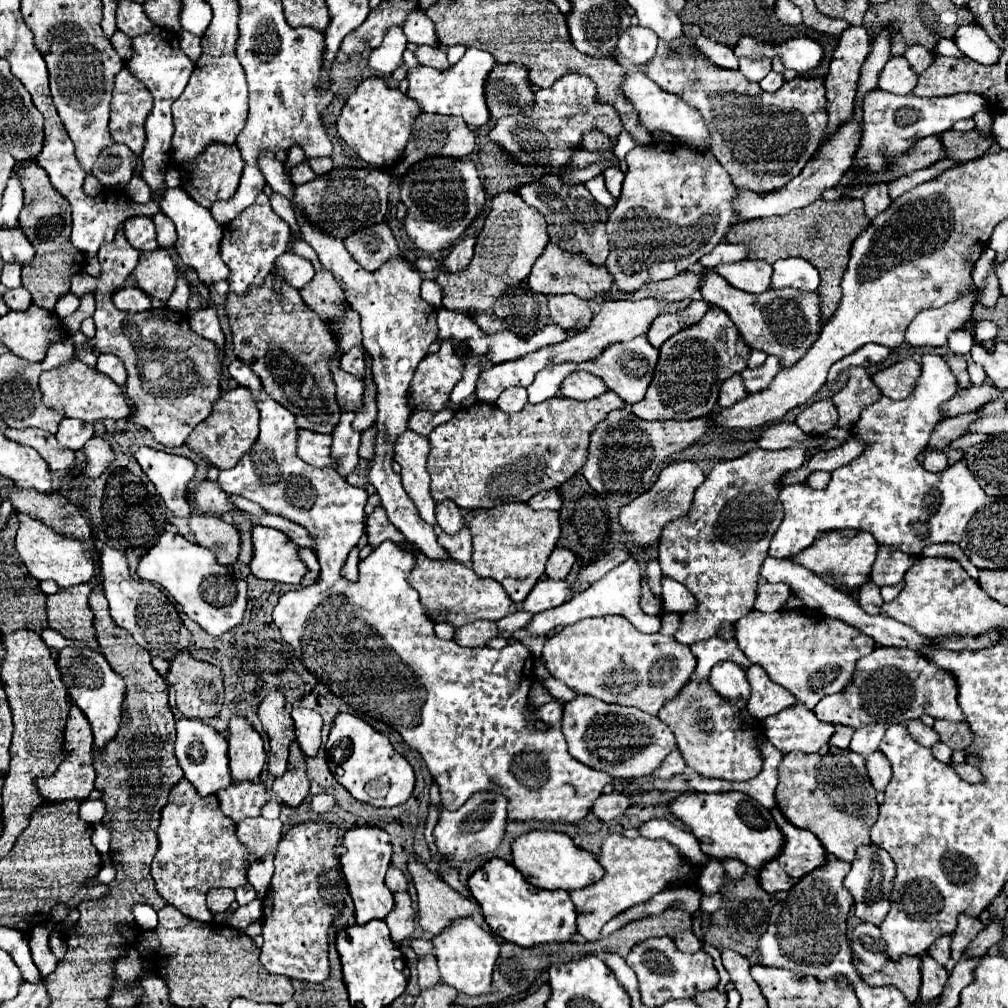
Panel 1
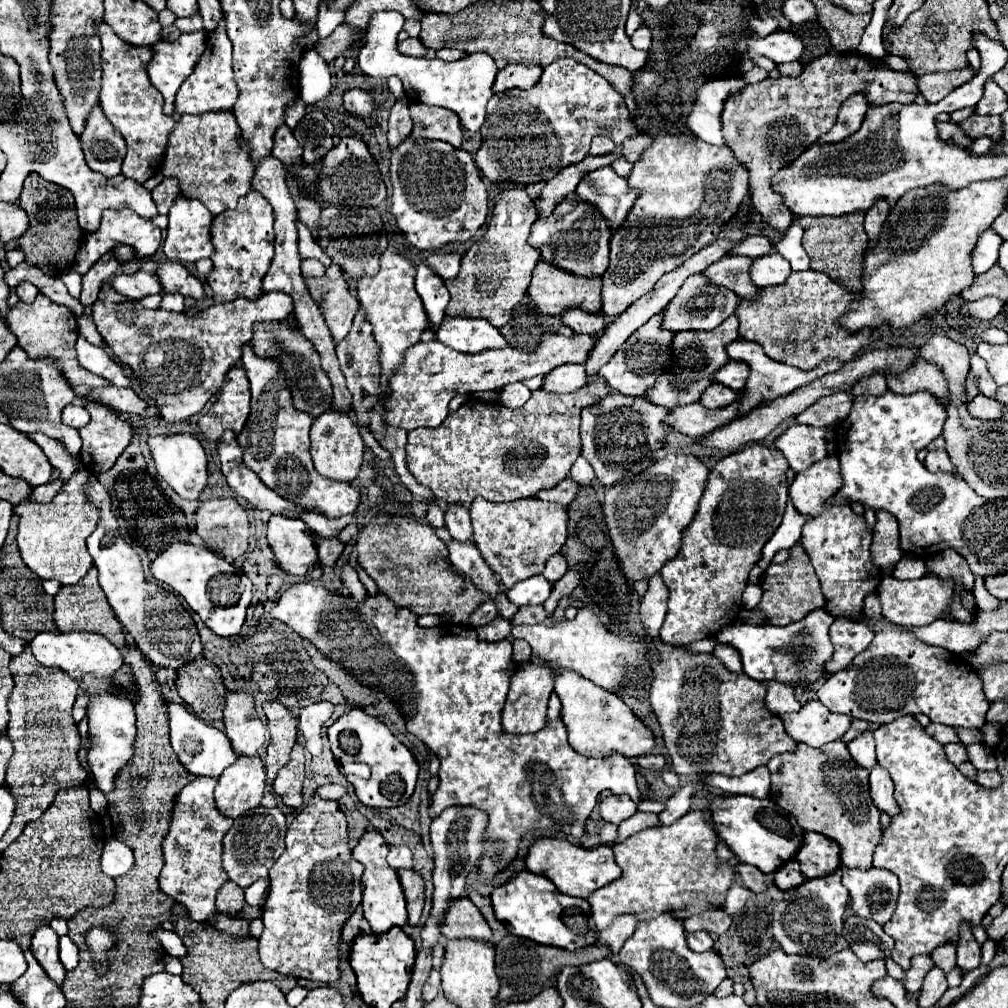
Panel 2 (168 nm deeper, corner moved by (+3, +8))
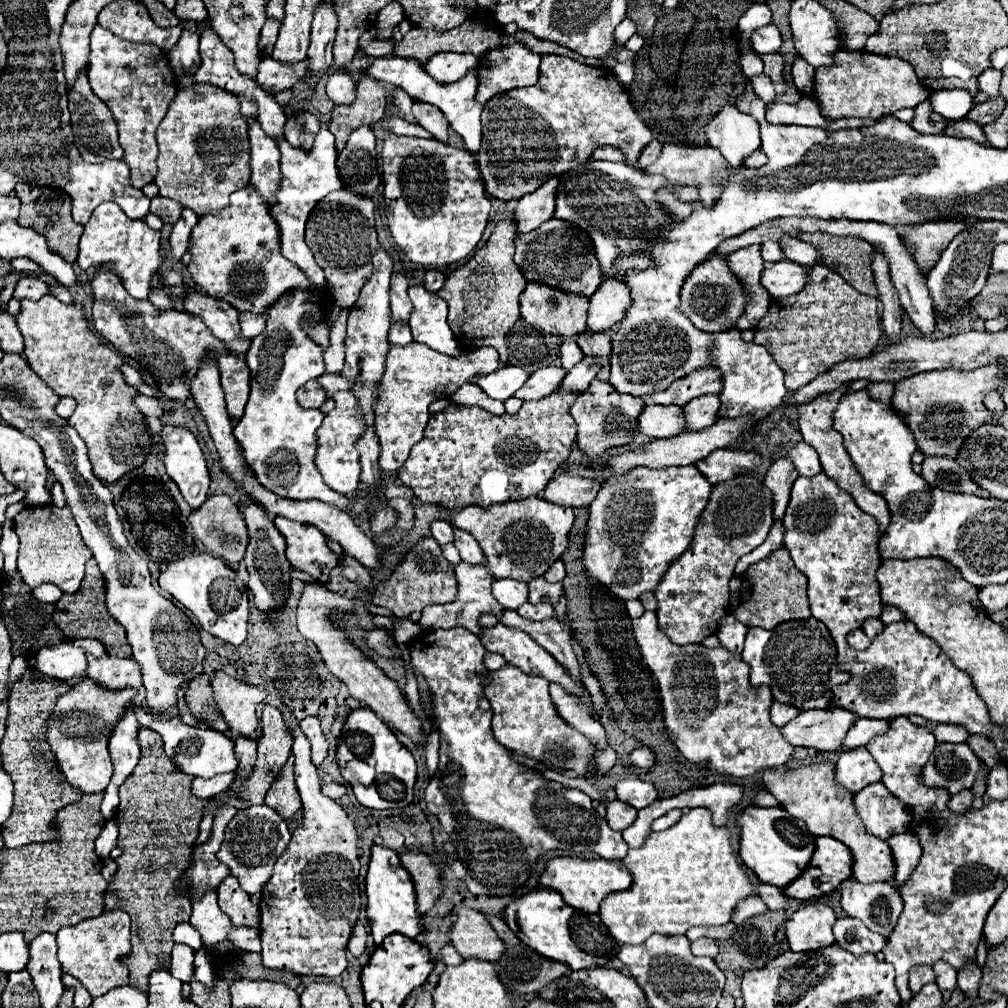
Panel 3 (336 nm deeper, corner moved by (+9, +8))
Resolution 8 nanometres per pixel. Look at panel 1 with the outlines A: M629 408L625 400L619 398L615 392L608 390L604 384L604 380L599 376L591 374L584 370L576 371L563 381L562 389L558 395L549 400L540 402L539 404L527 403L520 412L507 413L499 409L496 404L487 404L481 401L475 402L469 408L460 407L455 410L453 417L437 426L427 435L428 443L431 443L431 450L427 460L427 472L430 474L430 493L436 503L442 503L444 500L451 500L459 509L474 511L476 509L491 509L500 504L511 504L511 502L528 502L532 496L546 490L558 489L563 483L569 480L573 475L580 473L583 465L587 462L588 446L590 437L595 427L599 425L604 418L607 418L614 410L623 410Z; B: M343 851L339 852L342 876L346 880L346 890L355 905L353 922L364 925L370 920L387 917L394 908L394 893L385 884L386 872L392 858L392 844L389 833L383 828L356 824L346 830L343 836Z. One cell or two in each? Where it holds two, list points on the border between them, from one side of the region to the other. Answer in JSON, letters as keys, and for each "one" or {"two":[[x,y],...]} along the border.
{"A":{"two":[[607,391],[585,401],[558,395]]},"B":"one"}

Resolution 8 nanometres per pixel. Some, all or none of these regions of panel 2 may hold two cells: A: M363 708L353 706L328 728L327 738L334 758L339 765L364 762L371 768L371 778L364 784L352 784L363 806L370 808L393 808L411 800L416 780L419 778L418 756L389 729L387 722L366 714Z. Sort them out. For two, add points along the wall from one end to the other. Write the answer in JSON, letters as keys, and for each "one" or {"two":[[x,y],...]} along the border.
{"A":"one"}

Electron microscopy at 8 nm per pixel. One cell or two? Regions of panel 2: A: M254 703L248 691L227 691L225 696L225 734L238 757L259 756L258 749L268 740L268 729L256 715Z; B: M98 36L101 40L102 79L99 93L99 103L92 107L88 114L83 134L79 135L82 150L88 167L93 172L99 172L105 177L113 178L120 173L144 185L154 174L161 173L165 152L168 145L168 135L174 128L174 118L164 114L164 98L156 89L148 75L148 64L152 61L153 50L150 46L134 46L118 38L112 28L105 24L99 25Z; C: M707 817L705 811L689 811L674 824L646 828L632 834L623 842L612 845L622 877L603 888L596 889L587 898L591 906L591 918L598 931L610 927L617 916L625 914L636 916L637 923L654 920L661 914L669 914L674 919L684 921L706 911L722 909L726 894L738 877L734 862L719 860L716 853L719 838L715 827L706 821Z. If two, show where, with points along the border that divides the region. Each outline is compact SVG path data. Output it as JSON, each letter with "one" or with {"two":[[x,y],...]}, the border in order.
{"A":"one","B":{"two":[[99,102],[105,116],[122,136],[126,144],[126,153],[120,167],[121,172]]},"C":"one"}

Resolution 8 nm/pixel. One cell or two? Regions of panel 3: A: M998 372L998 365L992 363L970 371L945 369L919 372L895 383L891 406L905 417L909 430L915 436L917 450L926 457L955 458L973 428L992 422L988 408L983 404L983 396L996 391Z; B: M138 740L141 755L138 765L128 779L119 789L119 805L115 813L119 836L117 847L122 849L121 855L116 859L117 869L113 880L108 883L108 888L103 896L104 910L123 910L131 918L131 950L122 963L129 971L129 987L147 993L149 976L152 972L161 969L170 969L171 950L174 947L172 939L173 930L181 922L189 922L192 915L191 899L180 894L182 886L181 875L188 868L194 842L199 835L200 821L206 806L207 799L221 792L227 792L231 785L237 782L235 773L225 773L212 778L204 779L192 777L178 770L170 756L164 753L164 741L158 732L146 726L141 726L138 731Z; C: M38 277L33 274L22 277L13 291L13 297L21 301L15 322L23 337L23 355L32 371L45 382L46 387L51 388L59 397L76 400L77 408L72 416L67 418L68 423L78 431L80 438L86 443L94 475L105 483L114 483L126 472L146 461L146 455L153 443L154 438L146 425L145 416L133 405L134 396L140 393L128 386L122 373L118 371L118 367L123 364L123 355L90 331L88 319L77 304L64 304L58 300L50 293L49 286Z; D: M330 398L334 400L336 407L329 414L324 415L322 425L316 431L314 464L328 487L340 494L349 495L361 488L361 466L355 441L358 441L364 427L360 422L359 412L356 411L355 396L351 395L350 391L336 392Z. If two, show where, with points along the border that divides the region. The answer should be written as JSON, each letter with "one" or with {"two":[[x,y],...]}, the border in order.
{"A":"one","B":{"two":[[194,777],[191,781],[190,790],[197,797],[206,800]]},"C":{"two":[[49,292],[44,293],[35,300],[27,298],[20,300]]},"D":"one"}

